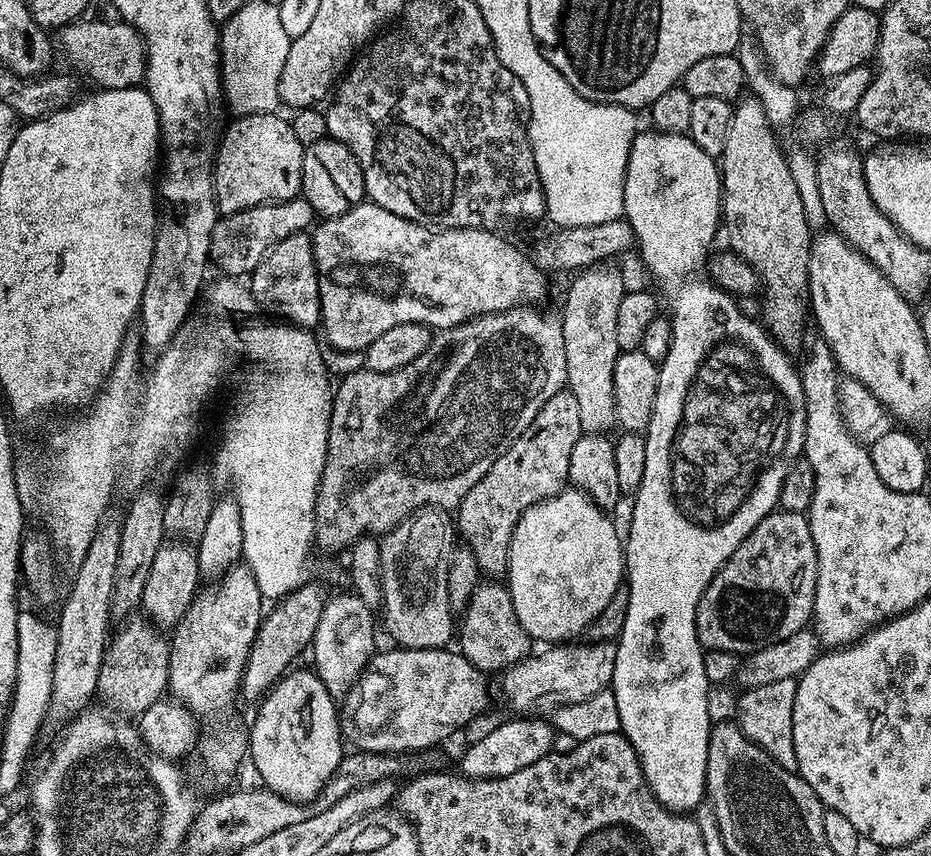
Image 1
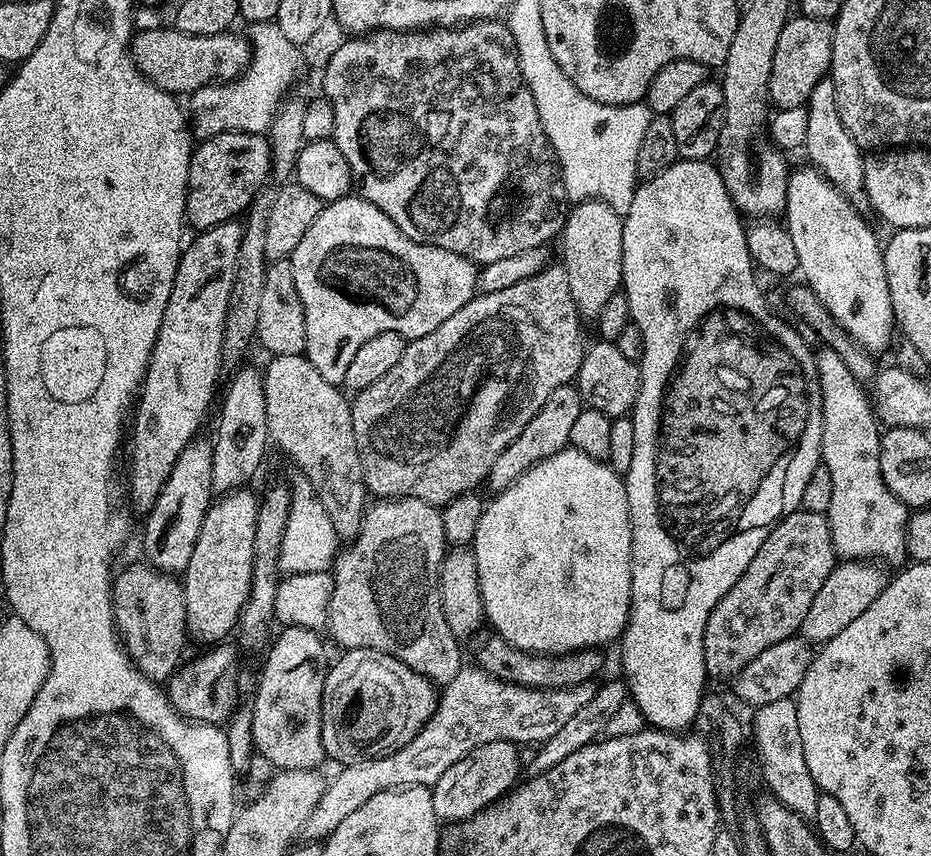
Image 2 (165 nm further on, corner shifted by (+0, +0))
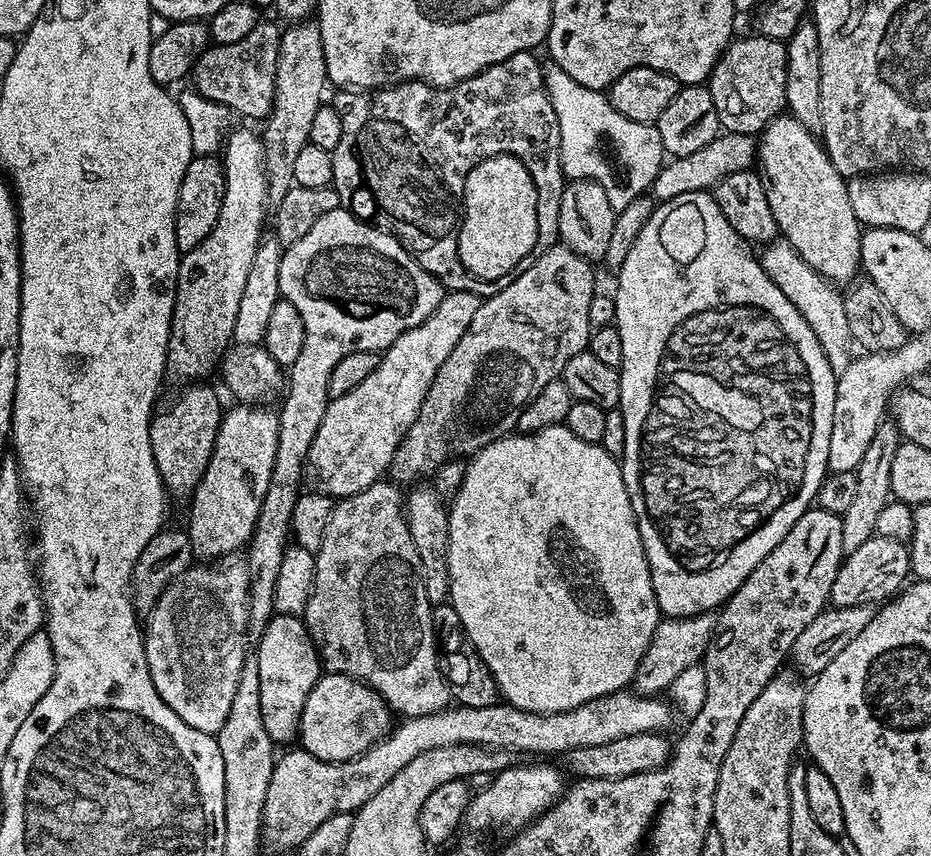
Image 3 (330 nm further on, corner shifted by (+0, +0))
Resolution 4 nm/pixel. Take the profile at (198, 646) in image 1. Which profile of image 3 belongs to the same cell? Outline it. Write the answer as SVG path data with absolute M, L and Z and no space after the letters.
M236 406L223 413L218 438L214 442L214 450L210 454L210 462L206 466L206 474L198 482L196 491L190 497L192 509L188 512L186 531L192 543L192 555L200 562L216 562L219 556L228 556L245 547L252 538L252 531L258 522L258 514L262 510L262 498L266 498L266 490L270 486L270 474L274 470L274 458L278 450L277 413L264 412L260 406Z

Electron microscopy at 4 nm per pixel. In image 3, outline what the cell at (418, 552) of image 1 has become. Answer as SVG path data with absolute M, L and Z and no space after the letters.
M377 482L371 484L369 488L362 490L358 494L354 494L353 496L345 496L335 505L335 507L333 507L332 513L330 514L330 522L326 522L326 534L322 534L322 546L314 554L316 558L316 580L312 584L312 596L308 600L308 605L306 606L302 619L305 626L308 627L308 632L312 636L312 641L316 643L316 650L320 653L320 662L325 673L341 672L342 674L346 674L347 676L355 676L371 684L373 688L379 690L380 694L385 700L388 701L389 705L391 705L391 707L395 709L397 713L399 713L398 711L401 712L401 717L411 718L413 716L429 716L435 712L443 712L444 709L449 707L450 704L450 689L448 687L448 681L445 673L442 671L442 660L441 658L439 660L439 658L436 657L436 632L438 632L438 628L437 625L432 623L432 609L434 605L428 601L426 586L424 585L424 578L420 575L420 559L418 558L418 550L414 546L414 538L411 537L410 530L408 529L405 497L402 495L402 492L400 496L399 490L396 489L394 485L384 483L385 482Z

